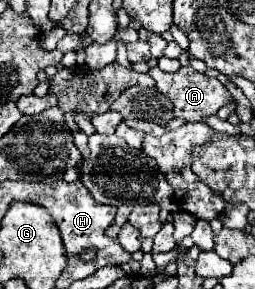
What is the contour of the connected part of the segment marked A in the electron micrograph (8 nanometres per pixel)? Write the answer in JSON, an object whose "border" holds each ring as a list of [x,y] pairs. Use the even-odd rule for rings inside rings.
{"border":[[[190,66],[180,68],[174,74],[162,72],[160,68],[152,68],[150,76],[156,80],[156,90],[160,90],[164,96],[172,100],[174,116],[184,118],[186,122],[200,122],[202,118],[216,114],[226,102],[232,100],[230,92],[224,88],[224,84],[218,78],[206,78],[202,72],[196,72]]]}

